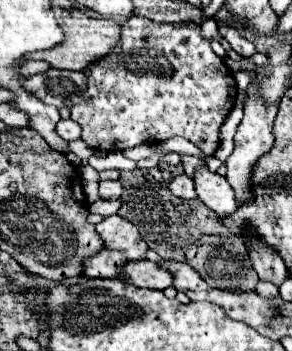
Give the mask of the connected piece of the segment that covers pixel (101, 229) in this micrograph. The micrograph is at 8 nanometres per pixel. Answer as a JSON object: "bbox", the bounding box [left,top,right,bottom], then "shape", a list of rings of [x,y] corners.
{"bbox":[96,216,148,260],"shape":[[[122,216],[104,218],[100,224],[96,224],[96,232],[104,240],[106,248],[120,250],[126,260],[140,260],[142,254],[148,250],[138,228]]]}

